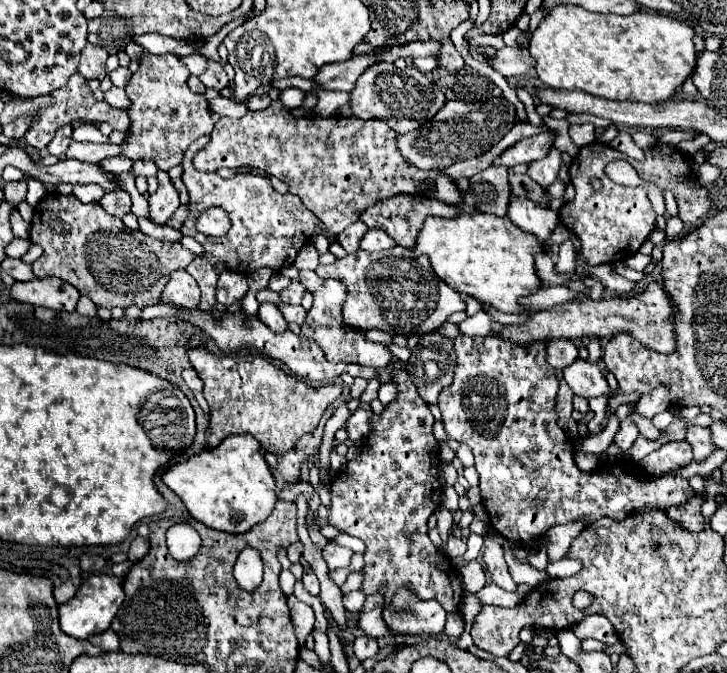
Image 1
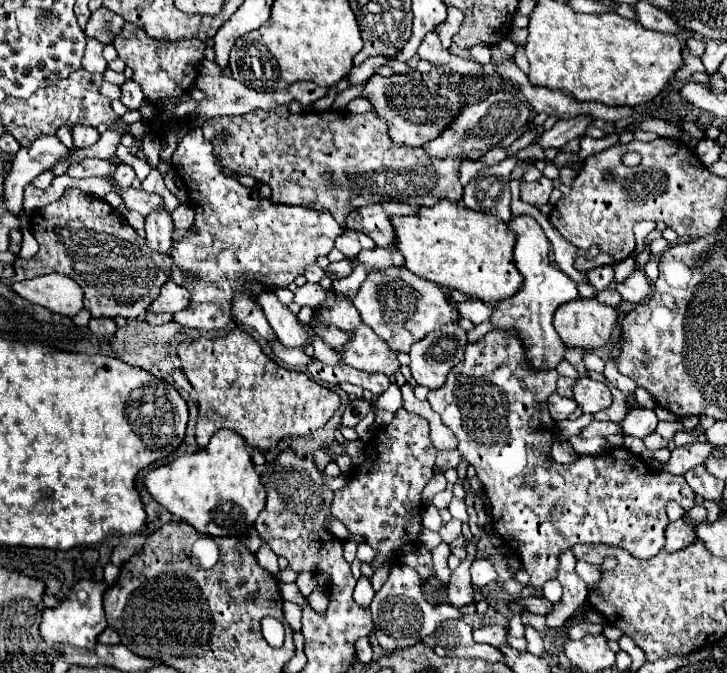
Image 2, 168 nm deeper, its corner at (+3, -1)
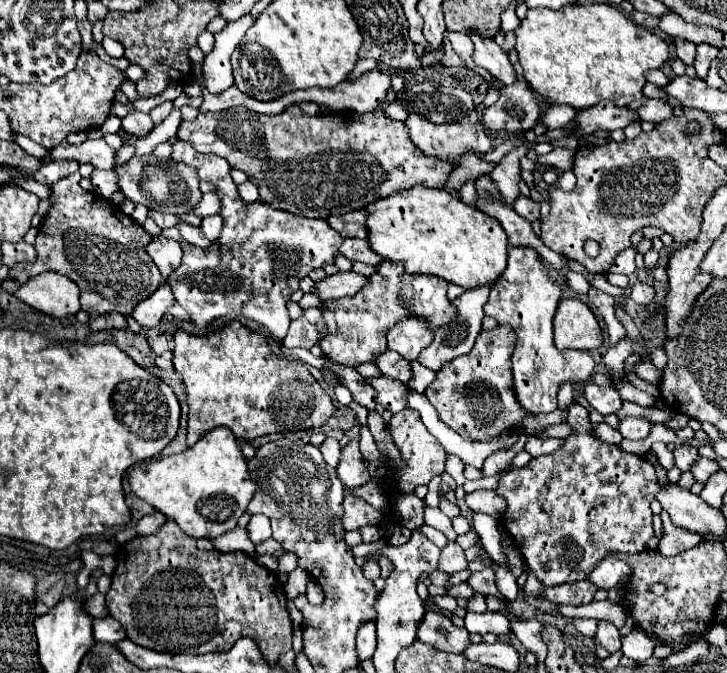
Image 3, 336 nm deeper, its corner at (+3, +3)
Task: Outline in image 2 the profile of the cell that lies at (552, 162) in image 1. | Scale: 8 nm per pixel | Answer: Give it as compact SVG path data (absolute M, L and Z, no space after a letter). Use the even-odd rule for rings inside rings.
M540 177L534 183L522 181L520 183L520 197L526 203L542 205L542 203L548 203L548 197L550 197L552 189L554 189L554 185L552 185L552 179L548 179L548 177Z

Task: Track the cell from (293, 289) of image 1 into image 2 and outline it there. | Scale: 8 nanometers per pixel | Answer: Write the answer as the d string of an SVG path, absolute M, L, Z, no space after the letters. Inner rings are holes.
M306 283L294 291L294 303L298 303L300 307L302 305L318 307L324 301L324 293L326 289L322 289L318 283Z

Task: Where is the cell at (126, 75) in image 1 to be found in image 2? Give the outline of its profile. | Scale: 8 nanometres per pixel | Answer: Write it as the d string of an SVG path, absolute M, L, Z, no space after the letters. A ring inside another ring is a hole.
M126 81L124 85L120 85L122 89L122 103L128 107L128 109L138 109L140 103L144 101L144 95L142 95L142 89L134 83L134 81Z

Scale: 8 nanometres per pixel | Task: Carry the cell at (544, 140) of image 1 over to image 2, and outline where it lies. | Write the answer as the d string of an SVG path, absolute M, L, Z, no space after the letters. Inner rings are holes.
M586 115L568 119L568 121L556 121L556 125L552 129L544 131L534 143L540 145L542 149L562 149L570 139L584 135L590 121L592 121L592 117L586 117Z

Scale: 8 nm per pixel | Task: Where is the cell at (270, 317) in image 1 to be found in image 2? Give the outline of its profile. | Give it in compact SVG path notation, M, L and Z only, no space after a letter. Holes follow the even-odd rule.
M264 291L258 297L258 305L264 309L268 325L286 347L304 347L306 343L310 343L310 337L300 327L296 315L292 315L272 291Z

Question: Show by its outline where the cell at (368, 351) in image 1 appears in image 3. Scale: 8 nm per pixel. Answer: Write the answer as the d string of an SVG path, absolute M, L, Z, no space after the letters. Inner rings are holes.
M386 351L376 359L376 365L380 367L380 371L386 377L398 379L402 383L408 383L412 379L412 367L406 359L400 359L400 355L396 355L396 351Z

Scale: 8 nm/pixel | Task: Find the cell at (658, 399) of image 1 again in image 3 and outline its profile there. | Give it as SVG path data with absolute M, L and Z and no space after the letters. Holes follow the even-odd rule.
M628 417L624 421L620 421L620 427L618 431L630 439L630 441L638 441L638 439L644 439L648 433L650 433L650 421L648 419L634 419L634 417Z

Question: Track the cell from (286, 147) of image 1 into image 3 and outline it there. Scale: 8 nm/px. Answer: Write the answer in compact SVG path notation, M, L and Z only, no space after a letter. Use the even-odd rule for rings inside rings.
M292 105L284 113L270 117L244 107L232 107L220 113L198 113L194 121L182 121L176 137L180 141L192 143L192 147L200 153L220 155L228 161L230 167L244 171L248 181L258 187L260 201L294 215L318 219L362 209L376 199L398 193L400 189L410 189L414 185L444 189L444 183L454 171L452 163L426 157L422 151L418 151L408 135L406 125L402 121L388 119L380 109L372 113L340 111L310 117L298 105Z

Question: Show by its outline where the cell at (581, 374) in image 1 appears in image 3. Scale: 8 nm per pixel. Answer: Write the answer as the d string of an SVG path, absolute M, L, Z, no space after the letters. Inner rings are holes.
M588 383L584 389L584 397L590 403L592 409L596 409L602 415L610 415L616 413L622 405L620 393L616 389L612 389L610 385L596 385L596 383Z

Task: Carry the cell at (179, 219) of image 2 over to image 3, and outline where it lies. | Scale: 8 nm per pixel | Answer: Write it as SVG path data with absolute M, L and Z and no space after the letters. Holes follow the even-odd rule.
M180 221L178 231L180 231L182 239L184 239L184 241L188 241L190 245L194 245L194 247L202 247L202 249L204 249L204 247L210 247L210 245L212 245L212 241L210 241L210 239L206 239L206 237L204 237L204 233L202 233L200 229L196 229L196 227L188 225L186 221Z

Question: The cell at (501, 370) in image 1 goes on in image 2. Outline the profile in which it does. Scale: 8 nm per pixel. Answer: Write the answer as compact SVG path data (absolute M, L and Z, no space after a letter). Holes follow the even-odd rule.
M494 329L490 333L486 333L480 341L476 343L468 343L466 351L464 351L464 359L452 367L452 371L448 373L448 379L446 383L440 387L440 389L434 389L428 393L428 403L432 405L432 409L436 413L440 413L444 425L454 433L454 437L458 439L458 451L462 453L462 457L476 469L476 475L478 479L482 481L484 485L484 495L488 497L488 503L490 503L490 521L492 521L492 527L494 531L500 535L500 539L506 543L506 547L514 553L520 555L520 561L522 561L522 567L524 571L530 575L530 585L534 589L542 589L542 585L548 581L548 579L554 579L556 577L556 567L558 567L558 555L566 549L570 549L574 543L606 543L606 545L620 545L622 549L630 551L634 557L638 559L650 559L654 557L662 547L664 547L664 529L668 525L668 515L666 515L666 505L670 501L676 501L684 511L690 511L694 507L694 491L688 487L686 479L684 477L678 477L678 475L672 475L672 473L656 473L652 471L638 455L634 455L632 451L624 449L624 447L614 447L610 449L610 453L604 453L604 455L580 455L574 463L570 465L562 465L562 463L556 463L550 455L550 449L552 449L552 439L554 439L554 419L550 417L550 411L548 411L548 397L556 391L556 379L558 379L558 373L556 369L552 371L536 371L532 369L532 365L528 363L526 355L524 355L524 345L510 337L504 329Z

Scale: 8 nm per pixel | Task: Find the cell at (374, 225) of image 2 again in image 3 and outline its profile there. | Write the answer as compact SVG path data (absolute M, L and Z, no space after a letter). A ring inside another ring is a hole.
M350 211L344 215L330 215L326 219L332 229L340 231L342 237L356 237L356 239L368 239L366 231L366 211Z

